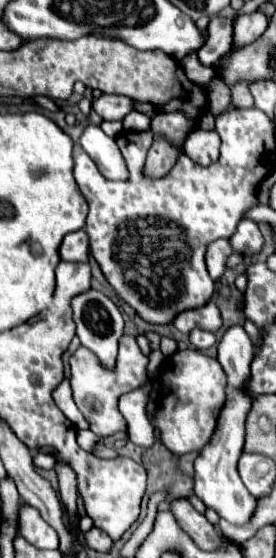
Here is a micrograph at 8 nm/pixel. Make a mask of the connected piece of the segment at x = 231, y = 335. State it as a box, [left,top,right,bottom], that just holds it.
[195,325,257,525]

